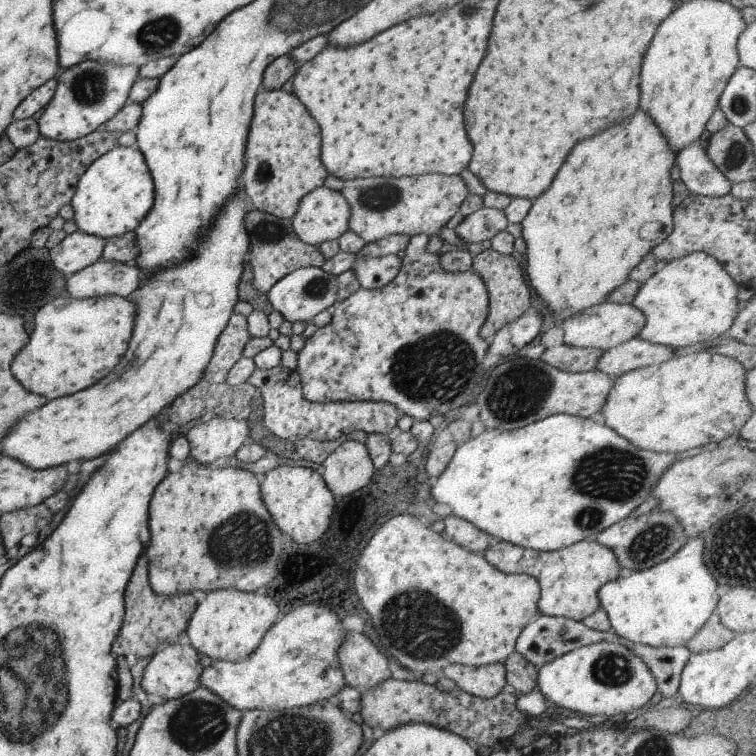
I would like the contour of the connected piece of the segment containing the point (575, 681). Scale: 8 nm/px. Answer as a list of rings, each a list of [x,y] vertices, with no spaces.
[[[599,642],[571,650],[537,667],[537,691],[559,708],[583,716],[619,716],[648,704],[656,684],[649,668],[629,648],[617,642]]]

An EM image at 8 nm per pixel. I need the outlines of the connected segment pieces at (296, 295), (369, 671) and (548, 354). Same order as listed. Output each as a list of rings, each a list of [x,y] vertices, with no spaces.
[[[302,267],[289,272],[281,280],[277,280],[267,290],[266,296],[273,310],[279,312],[283,319],[290,323],[297,321],[307,323],[322,310],[333,308],[336,305],[337,278],[335,278],[335,275],[331,276],[331,274],[323,272],[323,270],[319,270],[319,267]]]
[[[345,630],[337,660],[346,685],[355,690],[371,690],[391,678],[389,662],[363,633]]]
[[[563,344],[547,348],[539,356],[539,360],[561,371],[588,372],[595,371],[601,354],[603,352],[597,348],[579,348]]]

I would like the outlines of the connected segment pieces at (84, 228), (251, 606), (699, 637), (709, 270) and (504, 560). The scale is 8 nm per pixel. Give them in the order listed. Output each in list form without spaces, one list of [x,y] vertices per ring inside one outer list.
[[[134,147],[111,148],[101,154],[77,178],[71,194],[71,220],[79,232],[99,238],[121,236],[135,230],[153,208],[155,186],[143,162],[143,154]]]
[[[213,590],[205,594],[205,598],[195,606],[191,618],[185,626],[184,641],[188,642],[194,651],[210,659],[239,662],[251,654],[263,634],[277,620],[277,604],[260,592],[233,592]]]
[[[713,614],[705,620],[701,630],[687,644],[683,644],[683,648],[689,650],[690,655],[694,655],[699,652],[716,650],[734,638],[735,634],[731,630],[727,630],[725,626],[721,626],[717,614]]]
[[[701,252],[660,264],[649,280],[639,283],[635,298],[629,302],[645,318],[643,328],[634,338],[685,349],[722,337],[737,314],[737,286],[715,258]]]
[[[594,538],[584,539],[552,552],[527,550],[501,541],[487,546],[481,556],[485,558],[487,564],[495,566],[503,574],[513,572],[535,578],[535,582],[539,584],[539,602],[537,602],[539,615],[564,617],[575,621],[581,621],[585,616],[595,612],[599,607],[597,590],[605,582],[615,580],[618,575],[624,573],[624,570],[619,568],[613,552],[597,544]]]

